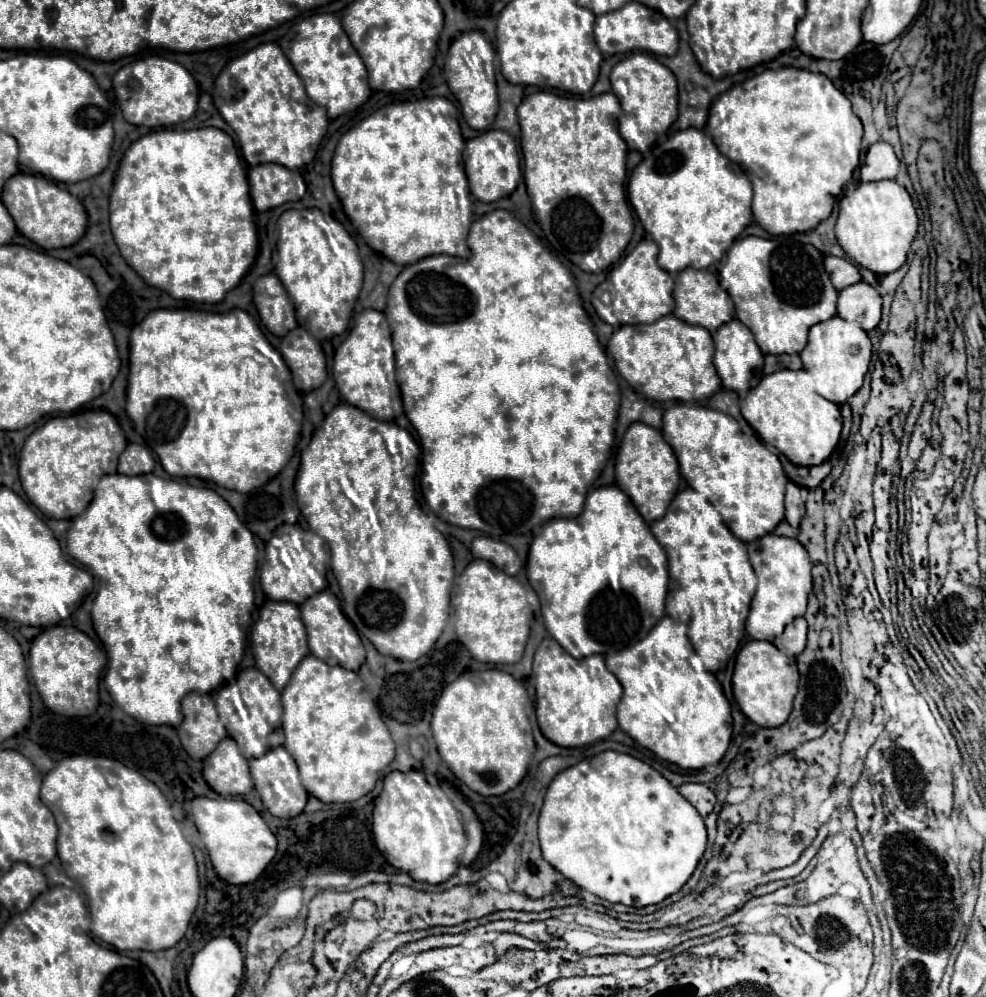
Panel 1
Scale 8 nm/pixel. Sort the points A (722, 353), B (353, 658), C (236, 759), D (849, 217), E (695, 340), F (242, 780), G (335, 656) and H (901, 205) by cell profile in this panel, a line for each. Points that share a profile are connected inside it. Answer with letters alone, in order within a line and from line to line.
A
B G
C F
D H
E

